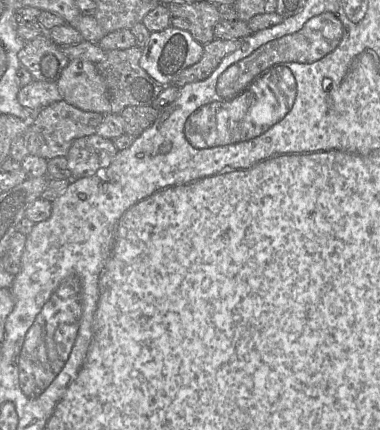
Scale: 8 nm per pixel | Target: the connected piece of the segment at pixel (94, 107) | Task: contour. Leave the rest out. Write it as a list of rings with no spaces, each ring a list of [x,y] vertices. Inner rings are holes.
[[[82,59],[70,60],[57,85],[67,103],[83,111],[102,115],[111,113],[107,87],[94,63]]]

